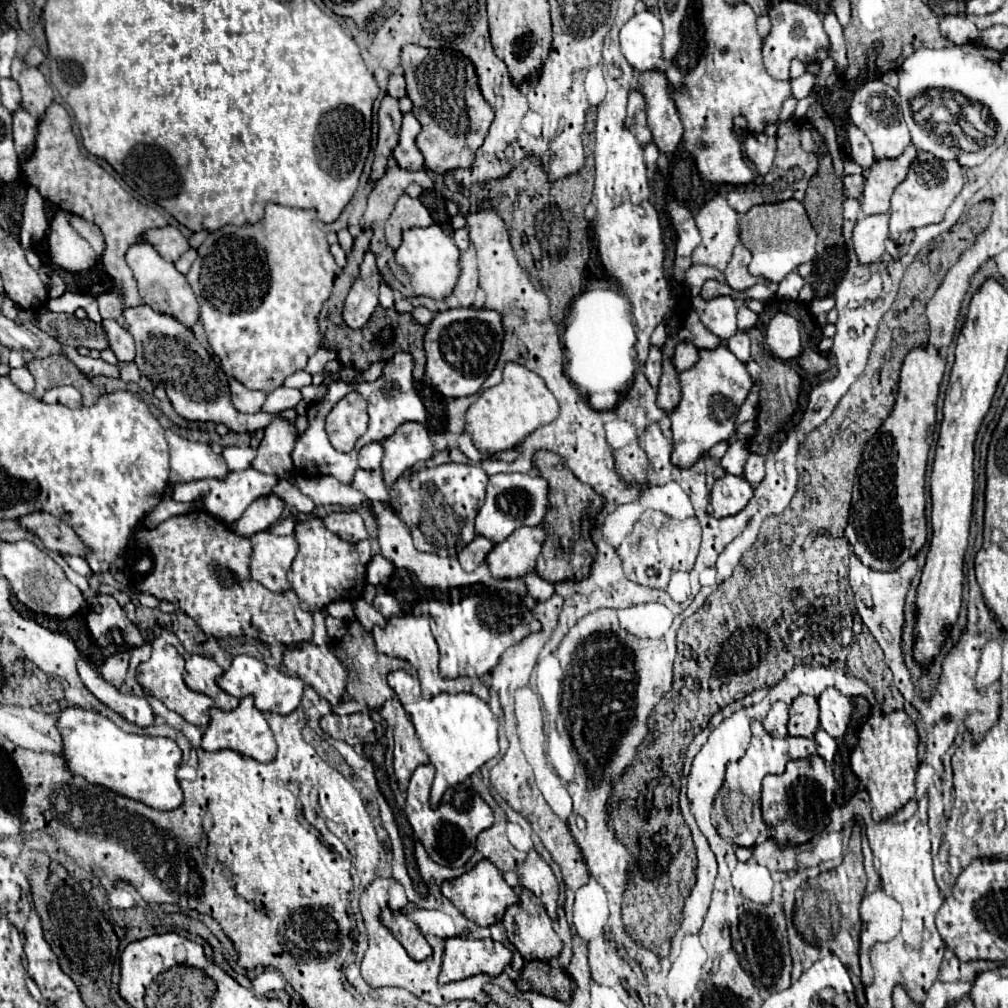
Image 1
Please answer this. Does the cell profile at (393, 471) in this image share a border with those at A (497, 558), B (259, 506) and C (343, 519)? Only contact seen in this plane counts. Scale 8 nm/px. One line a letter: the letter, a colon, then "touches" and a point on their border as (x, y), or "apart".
A: apart
B: apart
C: apart

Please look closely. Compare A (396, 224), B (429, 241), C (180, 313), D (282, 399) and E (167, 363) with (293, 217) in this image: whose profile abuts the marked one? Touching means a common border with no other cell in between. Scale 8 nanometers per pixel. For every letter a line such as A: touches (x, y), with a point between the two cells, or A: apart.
A: apart
B: apart
C: touches (194, 296)
D: touches (275, 388)
E: touches (222, 368)

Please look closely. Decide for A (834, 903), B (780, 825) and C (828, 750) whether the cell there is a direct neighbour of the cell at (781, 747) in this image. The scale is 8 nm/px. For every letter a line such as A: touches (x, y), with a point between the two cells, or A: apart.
A: apart
B: touches (761, 794)
C: apart

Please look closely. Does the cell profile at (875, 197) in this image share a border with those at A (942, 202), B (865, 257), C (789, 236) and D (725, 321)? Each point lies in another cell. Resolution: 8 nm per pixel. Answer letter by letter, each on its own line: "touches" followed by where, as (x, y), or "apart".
A: touches (901, 182)
B: touches (873, 214)
C: apart
D: apart

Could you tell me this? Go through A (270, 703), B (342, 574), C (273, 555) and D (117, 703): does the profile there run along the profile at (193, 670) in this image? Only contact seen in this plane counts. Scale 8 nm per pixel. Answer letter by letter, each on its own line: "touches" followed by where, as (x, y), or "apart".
A: touches (216, 679)
B: apart
C: apart
D: apart

